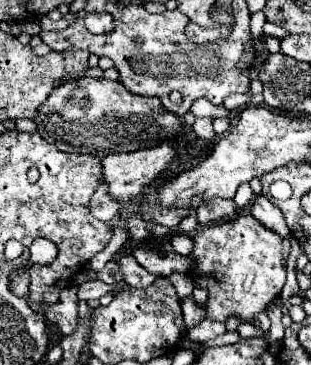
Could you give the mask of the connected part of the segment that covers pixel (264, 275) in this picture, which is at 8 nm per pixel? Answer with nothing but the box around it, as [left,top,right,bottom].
[133,215,285,323]

